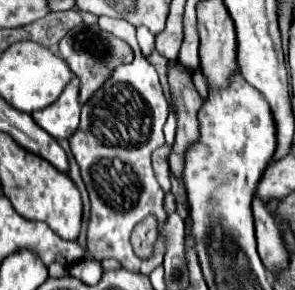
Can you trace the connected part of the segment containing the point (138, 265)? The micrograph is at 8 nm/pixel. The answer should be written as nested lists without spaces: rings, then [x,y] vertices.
[[[102,16],[98,20],[100,28],[126,40],[132,48],[134,48],[134,60],[126,66],[118,66],[114,70],[114,74],[110,76],[110,80],[106,80],[106,84],[82,106],[82,120],[78,130],[70,136],[70,150],[80,166],[82,172],[82,180],[88,188],[90,194],[90,224],[88,224],[88,252],[92,258],[96,260],[106,260],[106,258],[116,258],[126,270],[130,272],[138,272],[138,274],[150,274],[156,266],[162,264],[162,260],[142,260],[132,252],[132,244],[130,244],[130,232],[132,228],[146,218],[148,214],[156,214],[156,212],[164,212],[162,208],[162,200],[164,200],[164,192],[154,176],[152,170],[152,152],[160,146],[164,146],[164,124],[168,118],[168,100],[162,94],[162,86],[158,80],[158,72],[156,68],[150,64],[150,60],[142,54],[138,42],[136,42],[136,32],[134,26],[130,26],[130,22],[126,22],[124,18],[110,18],[110,16]]]

